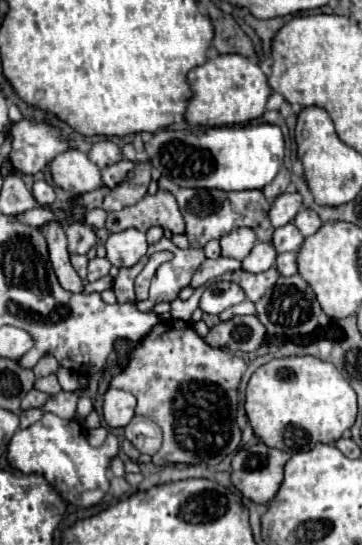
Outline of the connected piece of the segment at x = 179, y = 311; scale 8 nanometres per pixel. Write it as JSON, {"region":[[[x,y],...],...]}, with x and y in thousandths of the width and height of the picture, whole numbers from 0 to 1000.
{"region":[[[564,523],[541,528],[539,539],[533,539],[528,547],[511,552],[489,547],[472,554],[470,576],[475,585],[511,587],[511,591],[522,591],[522,587],[528,587],[533,572],[550,563],[550,552],[564,532],[575,527],[577,523]]]}

